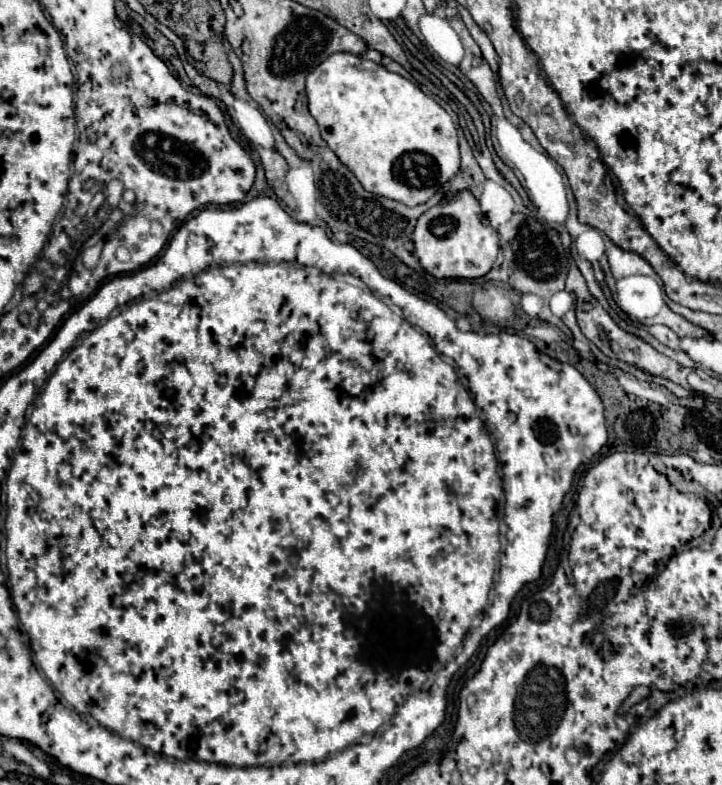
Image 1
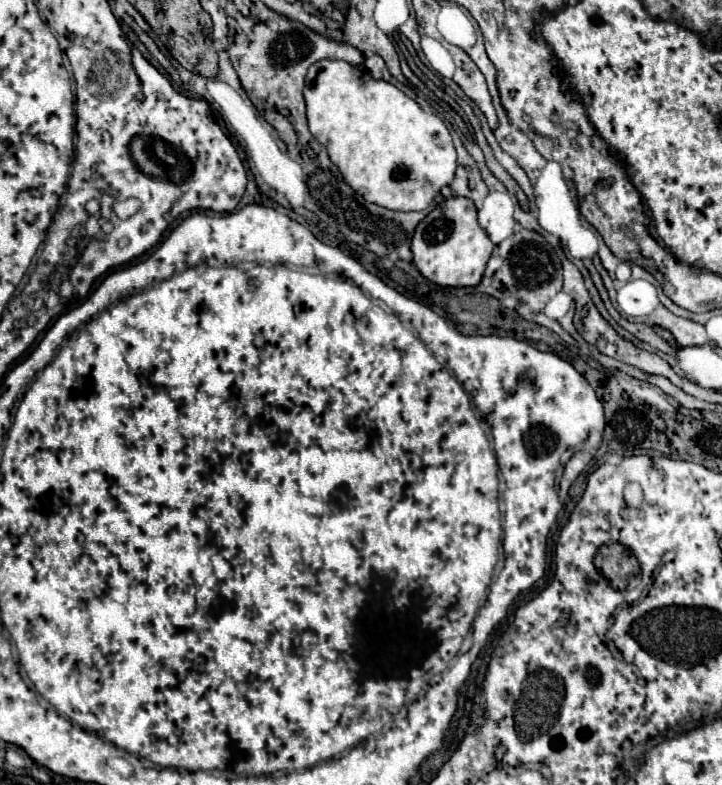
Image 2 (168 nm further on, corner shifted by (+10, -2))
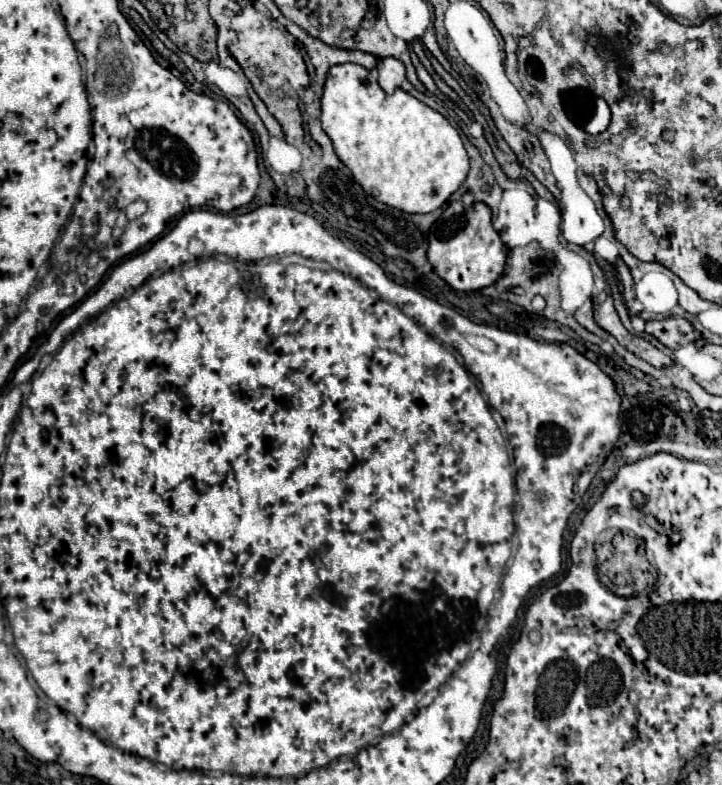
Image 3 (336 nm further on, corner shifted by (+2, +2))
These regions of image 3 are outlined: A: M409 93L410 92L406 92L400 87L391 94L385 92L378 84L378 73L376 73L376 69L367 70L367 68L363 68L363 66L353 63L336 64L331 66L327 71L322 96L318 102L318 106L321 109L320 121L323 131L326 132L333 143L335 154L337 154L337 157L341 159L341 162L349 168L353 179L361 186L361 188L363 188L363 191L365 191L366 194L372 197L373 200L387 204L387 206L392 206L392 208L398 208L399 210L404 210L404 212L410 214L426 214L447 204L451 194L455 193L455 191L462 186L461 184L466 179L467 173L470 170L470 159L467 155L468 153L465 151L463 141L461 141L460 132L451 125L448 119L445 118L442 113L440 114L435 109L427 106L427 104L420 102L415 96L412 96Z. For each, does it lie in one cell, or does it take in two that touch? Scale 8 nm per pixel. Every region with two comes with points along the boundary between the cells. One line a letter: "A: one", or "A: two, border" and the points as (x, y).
A: one

